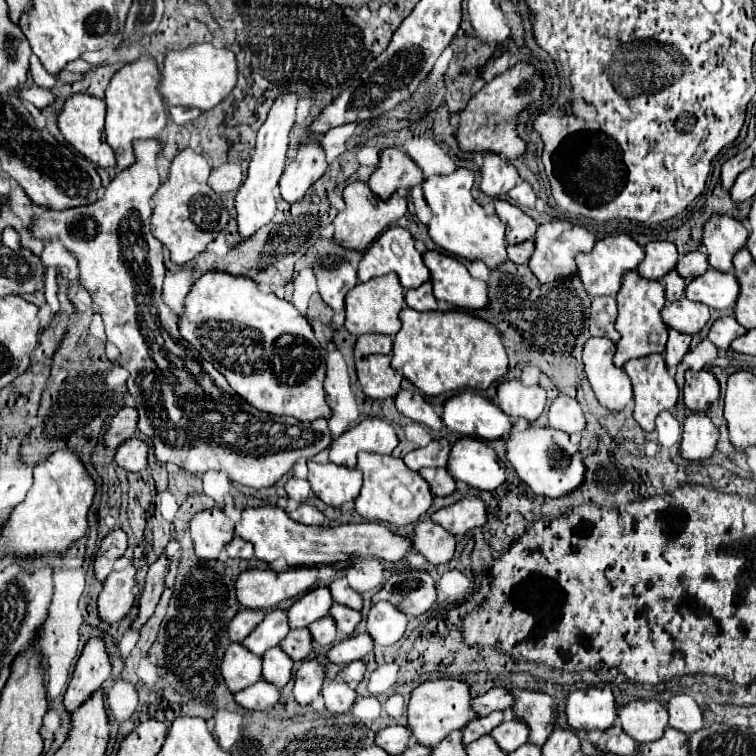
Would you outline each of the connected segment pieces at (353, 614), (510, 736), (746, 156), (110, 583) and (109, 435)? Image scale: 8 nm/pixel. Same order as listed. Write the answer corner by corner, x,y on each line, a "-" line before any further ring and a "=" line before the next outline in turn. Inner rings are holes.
334,604
332,610
330,610
330,616
336,620
338,630
340,630
342,634
346,634
346,636
354,634
356,626
358,626
360,620
362,620
362,614
360,614
360,612
356,612
356,610
348,608
348,606
342,606
342,604
=
512,718
512,720
504,720
500,726
496,726
496,730
492,730
490,734
504,752
514,752
516,748
520,748
522,744
528,742
530,730
528,724
522,722
520,718
=
746,148
746,150
738,152
736,156
728,158
728,160
722,164
722,184
724,184
726,190
734,184
736,176
738,176
740,172
744,172
744,170
752,164
752,158
754,158
754,150
752,150
752,148
=
128,564
122,570
114,570
104,582
102,594
98,598
100,618
108,624
122,620
134,608
134,588
136,588
136,566
=
124,406
110,422
108,432
104,434
104,442
110,450
116,450
122,442
132,438
138,430
138,410
132,406

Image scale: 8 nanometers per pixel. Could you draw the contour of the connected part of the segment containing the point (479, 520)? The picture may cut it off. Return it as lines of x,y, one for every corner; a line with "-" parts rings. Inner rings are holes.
462,498
450,506
440,508
430,516
434,522
440,522
446,530
452,530
452,534
460,536
468,530
480,528
488,522
488,508
484,500
480,498

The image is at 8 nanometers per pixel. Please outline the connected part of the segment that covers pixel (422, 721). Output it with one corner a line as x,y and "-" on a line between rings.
440,678
420,684
408,702
408,728
412,730
412,736
424,746
438,746
448,732
464,728
470,720
480,718
480,714
472,708
472,700
470,686
460,680

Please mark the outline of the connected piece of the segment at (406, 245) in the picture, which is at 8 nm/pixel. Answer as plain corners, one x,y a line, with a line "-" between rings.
388,228
386,232
382,232
378,238
376,238
376,246
368,246
360,258
360,264
358,264
358,280
360,282
366,282
374,276
386,276
394,272
398,278
400,278
400,284
410,290
410,288
418,288
422,282
426,282
430,278
430,272
428,268
424,266
424,260
422,260
422,254
416,250
414,246
414,238
410,236
410,232
406,228

